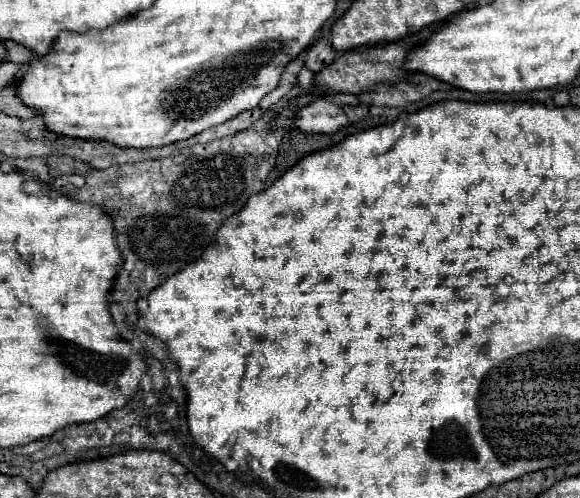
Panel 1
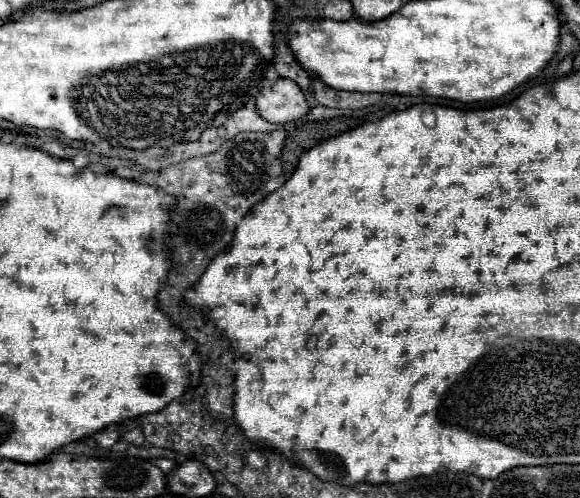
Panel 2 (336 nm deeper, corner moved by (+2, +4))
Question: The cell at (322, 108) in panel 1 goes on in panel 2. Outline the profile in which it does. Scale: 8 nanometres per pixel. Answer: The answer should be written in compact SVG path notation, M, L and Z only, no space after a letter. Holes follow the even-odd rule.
M278 79L276 83L264 81L256 107L270 123L290 123L302 119L310 109L302 89L290 79Z

